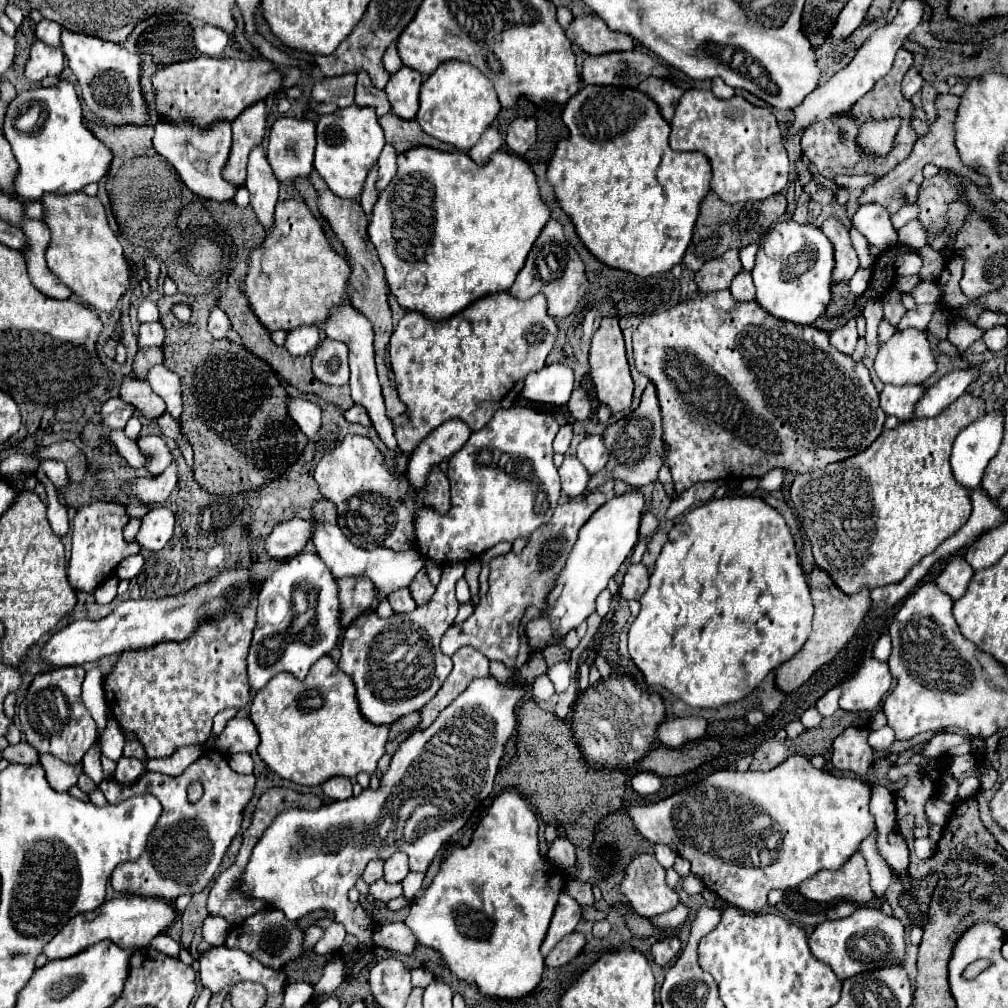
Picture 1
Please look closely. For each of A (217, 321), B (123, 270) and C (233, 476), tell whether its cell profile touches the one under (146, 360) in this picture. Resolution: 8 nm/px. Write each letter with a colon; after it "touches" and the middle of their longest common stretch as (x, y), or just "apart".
A: apart
B: apart
C: touches (163, 355)

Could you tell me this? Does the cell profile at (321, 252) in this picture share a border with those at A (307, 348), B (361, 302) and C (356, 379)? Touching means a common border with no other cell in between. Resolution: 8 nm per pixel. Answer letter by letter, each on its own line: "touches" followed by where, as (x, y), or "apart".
A: touches (304, 325)
B: touches (348, 278)
C: touches (333, 311)

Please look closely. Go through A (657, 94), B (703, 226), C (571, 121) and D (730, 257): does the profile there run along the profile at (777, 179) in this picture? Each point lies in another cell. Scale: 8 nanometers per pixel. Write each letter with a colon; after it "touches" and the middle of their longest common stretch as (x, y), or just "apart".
A: touches (676, 105)
B: touches (744, 201)
C: touches (689, 151)
D: apart

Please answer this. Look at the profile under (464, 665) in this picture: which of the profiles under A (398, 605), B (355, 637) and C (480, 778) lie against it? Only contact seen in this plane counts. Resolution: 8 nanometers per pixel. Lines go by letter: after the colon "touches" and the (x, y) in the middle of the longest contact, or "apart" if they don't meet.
A: apart
B: touches (441, 685)
C: touches (440, 712)

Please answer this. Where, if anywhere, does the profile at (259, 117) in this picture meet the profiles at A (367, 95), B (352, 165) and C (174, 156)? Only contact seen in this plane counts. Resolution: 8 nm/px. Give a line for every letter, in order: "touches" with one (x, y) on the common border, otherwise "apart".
A: apart
B: apart
C: touches (228, 158)

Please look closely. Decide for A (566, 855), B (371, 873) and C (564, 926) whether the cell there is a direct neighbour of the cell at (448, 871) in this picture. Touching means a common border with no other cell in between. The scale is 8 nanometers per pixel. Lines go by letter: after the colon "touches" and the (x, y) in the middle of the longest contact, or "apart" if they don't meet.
A: touches (553, 865)
B: apart
C: touches (549, 925)

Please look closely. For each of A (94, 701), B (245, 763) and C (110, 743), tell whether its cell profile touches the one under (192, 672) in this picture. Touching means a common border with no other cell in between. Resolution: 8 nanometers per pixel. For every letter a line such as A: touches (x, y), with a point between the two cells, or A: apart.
A: touches (104, 693)
B: apart
C: touches (121, 726)

